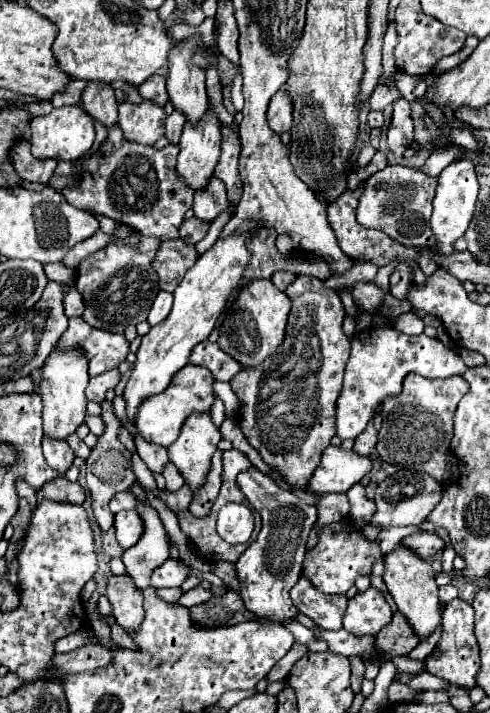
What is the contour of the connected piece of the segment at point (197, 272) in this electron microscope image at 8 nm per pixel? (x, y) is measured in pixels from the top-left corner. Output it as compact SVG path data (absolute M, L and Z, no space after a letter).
M236 232L230 238L220 238L208 252L204 252L196 264L186 272L180 286L174 290L174 308L166 320L162 320L158 326L150 328L150 332L142 338L138 358L132 370L132 376L128 380L128 386L124 390L124 398L128 402L128 420L134 422L136 410L140 402L148 396L160 394L170 384L174 372L178 372L182 366L188 364L190 352L198 342L204 342L208 334L214 330L214 324L232 294L234 288L238 288L242 280L242 272L246 264L250 262L250 254L246 250L246 238L252 234L240 234Z

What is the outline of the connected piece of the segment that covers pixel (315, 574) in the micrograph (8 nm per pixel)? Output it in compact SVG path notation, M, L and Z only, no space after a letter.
M348 518L336 524L322 526L318 532L318 542L312 550L306 552L304 558L304 576L320 590L328 594L346 594L354 580L362 576L370 576L372 564L382 558L382 552L376 542L364 538L362 530L356 528Z

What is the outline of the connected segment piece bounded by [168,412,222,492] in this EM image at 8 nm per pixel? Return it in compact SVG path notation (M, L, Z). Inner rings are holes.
M192 412L192 414L186 418L186 422L184 422L178 440L168 446L168 456L170 456L170 460L176 464L176 468L178 468L180 474L184 476L186 484L188 484L194 492L204 484L204 476L206 476L208 470L210 470L210 458L212 458L212 454L216 452L220 438L222 438L222 436L220 436L220 430L218 430L218 426L212 422L212 418L210 418L208 412Z

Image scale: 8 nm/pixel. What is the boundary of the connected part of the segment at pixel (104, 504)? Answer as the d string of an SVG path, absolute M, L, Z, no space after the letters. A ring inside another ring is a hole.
M104 402L102 404L102 420L106 422L106 432L102 438L98 438L96 446L92 448L88 460L86 460L86 480L88 480L88 490L92 496L92 508L94 508L94 518L100 524L100 528L106 532L112 528L114 524L114 514L108 508L108 502L112 500L112 496L116 492L128 490L132 484L136 484L136 476L132 472L132 452L128 452L124 448L124 444L120 444L118 440L118 428L122 426L120 420L114 416L112 412L112 404Z

